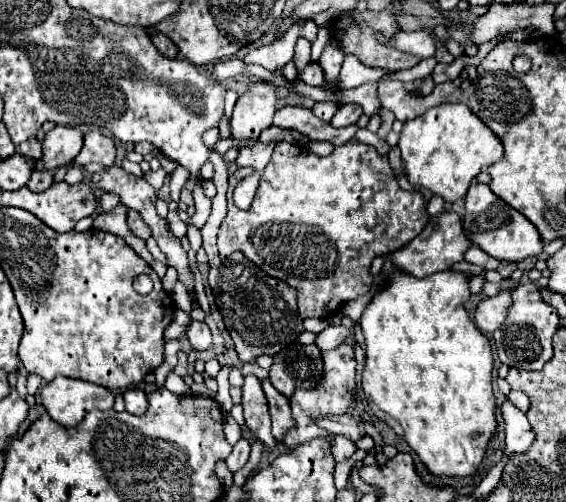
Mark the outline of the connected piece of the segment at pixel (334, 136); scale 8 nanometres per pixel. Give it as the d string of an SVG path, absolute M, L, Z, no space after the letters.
M286 105L278 109L274 115L274 125L282 129L296 129L312 137L312 141L330 141L332 145L344 145L358 131L358 125L350 125L346 129L334 129L330 123L314 117L310 109L300 109L300 105L296 107Z

